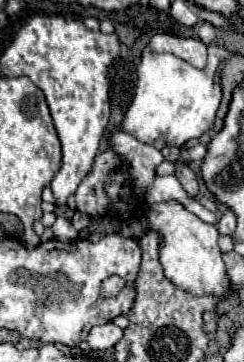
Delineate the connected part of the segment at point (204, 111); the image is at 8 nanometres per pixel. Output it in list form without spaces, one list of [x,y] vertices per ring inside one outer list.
[[[208,45],[208,65],[204,69],[196,69],[172,53],[156,53],[146,47],[138,65],[134,101],[126,111],[122,131],[150,145],[160,145],[166,141],[176,147],[182,147],[186,141],[198,139],[212,131],[222,99],[222,89],[216,83],[216,71],[220,61],[224,61],[228,55],[228,49]]]

